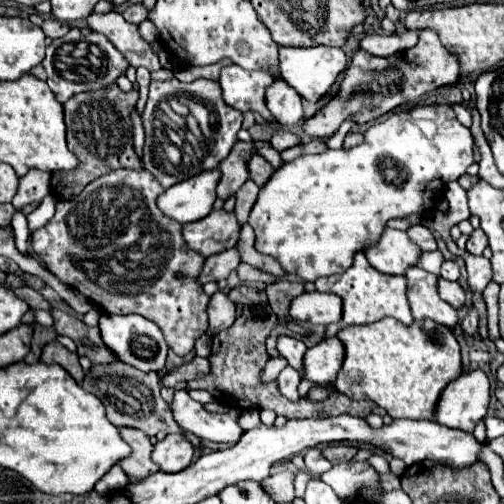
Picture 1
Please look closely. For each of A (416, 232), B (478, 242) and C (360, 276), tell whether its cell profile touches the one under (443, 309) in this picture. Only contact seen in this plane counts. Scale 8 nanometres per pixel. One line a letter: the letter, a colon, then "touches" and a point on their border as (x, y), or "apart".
A: apart
B: apart
C: touches (408, 299)

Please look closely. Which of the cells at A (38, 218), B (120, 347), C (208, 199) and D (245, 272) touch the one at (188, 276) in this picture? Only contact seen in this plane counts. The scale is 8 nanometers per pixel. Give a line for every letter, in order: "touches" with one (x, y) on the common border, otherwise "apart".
A: touches (49, 220)
B: touches (144, 318)
C: touches (163, 212)
D: apart

